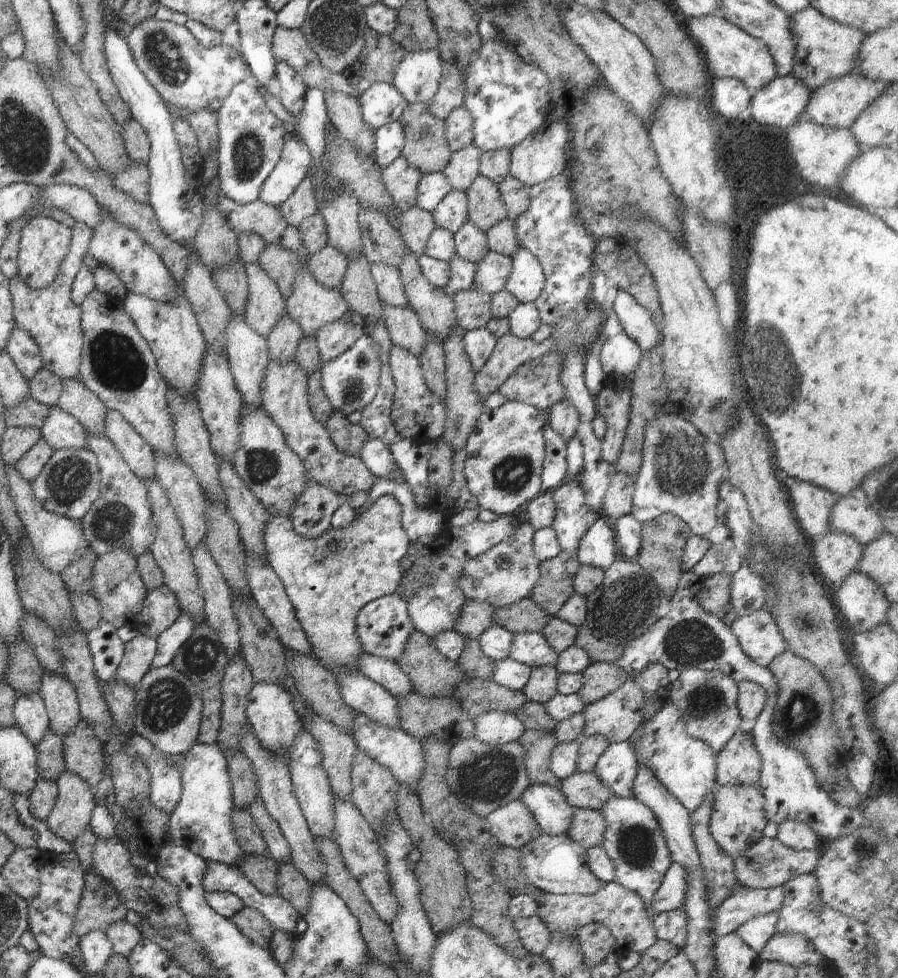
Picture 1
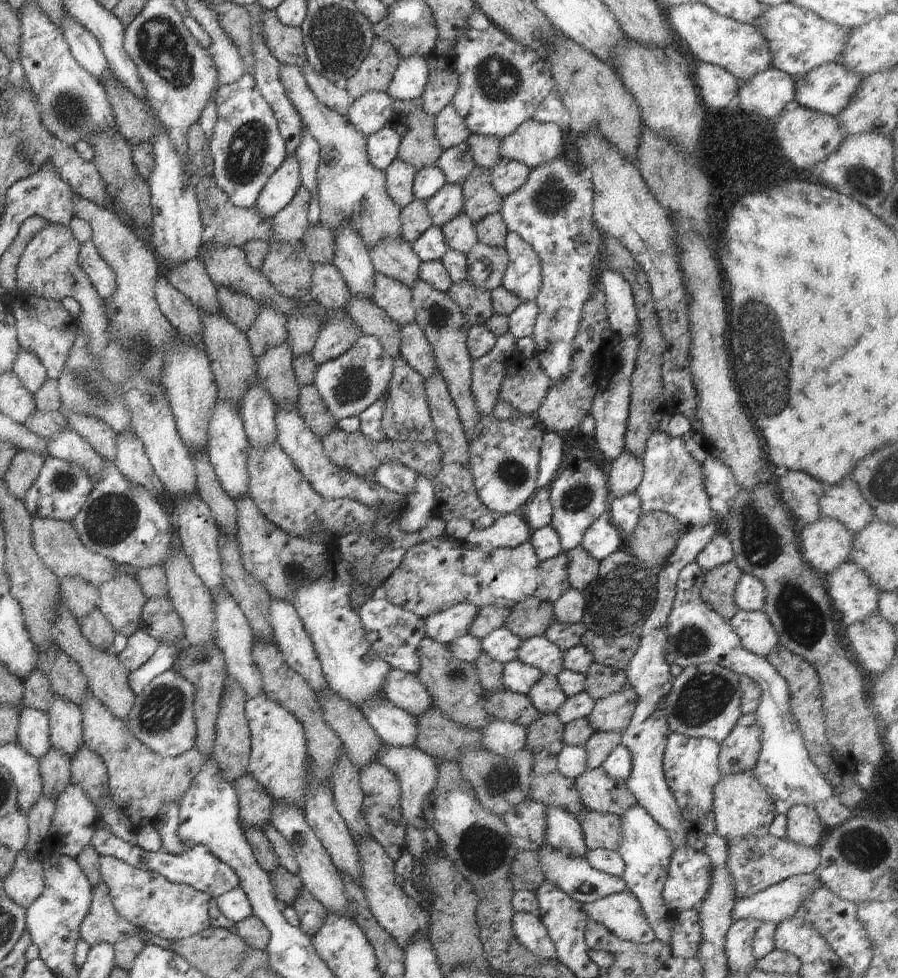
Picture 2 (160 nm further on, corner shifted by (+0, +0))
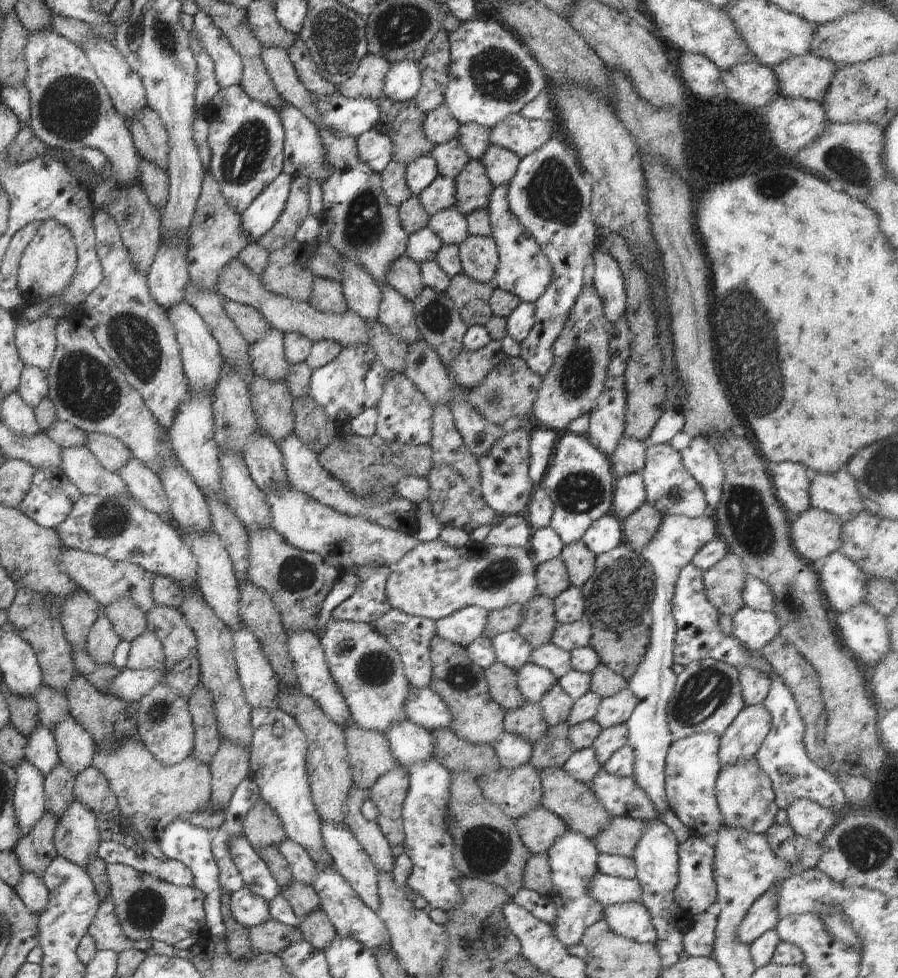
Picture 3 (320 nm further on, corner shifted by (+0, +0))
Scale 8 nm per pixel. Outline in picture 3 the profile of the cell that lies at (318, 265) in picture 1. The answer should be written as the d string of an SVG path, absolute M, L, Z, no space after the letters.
M320 276L313 279L308 302L318 312L341 314L349 310L342 293L341 282L330 280L330 278L320 278Z

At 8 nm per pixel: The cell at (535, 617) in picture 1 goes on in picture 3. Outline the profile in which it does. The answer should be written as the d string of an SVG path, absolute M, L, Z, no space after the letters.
M537 594L525 604L525 615L516 632L533 649L540 648L551 642L552 632L559 624L555 617L553 599Z

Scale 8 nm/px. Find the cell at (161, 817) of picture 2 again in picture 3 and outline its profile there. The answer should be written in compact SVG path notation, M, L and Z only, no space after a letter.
M174 820L170 822L164 832L158 836L157 842L160 846L160 851L170 860L176 860L182 862L194 876L194 882L192 887L200 890L206 898L204 898L204 911L206 914L206 936L218 936L226 935L226 926L221 916L221 902L218 897L221 894L220 884L218 884L218 866L214 862L214 856L212 856L211 838L212 833L207 830L202 830L196 826L192 826L189 822L182 820Z

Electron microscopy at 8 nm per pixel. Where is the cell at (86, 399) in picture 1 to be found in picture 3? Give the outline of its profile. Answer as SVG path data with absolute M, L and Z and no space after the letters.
M86 432L86 436L87 448L98 463L110 472L118 472L120 468L124 468L124 464L128 464L130 458L133 458L132 452L114 436L98 432Z

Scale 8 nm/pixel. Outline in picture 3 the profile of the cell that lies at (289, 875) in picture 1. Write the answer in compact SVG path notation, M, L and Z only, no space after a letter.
M312 910L308 916L302 918L299 930L305 942L310 942L316 950L324 952L326 944L337 936L328 916L320 910Z

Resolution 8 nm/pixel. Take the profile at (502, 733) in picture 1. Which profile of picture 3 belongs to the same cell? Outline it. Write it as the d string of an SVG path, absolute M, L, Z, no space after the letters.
M502 732L500 737L492 744L501 767L514 769L522 764L530 763L532 758L532 745L522 736L510 732Z

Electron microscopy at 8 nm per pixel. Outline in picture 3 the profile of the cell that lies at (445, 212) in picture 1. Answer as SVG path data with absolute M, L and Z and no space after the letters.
M438 175L429 187L418 195L424 210L431 217L439 210L456 206L456 179Z

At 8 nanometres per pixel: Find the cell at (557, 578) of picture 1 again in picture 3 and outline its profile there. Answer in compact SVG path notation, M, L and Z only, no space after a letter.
M561 557L536 564L535 569L538 595L555 599L571 585L566 565Z

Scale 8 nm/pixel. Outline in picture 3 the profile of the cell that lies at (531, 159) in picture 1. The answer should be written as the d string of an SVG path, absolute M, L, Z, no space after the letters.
M516 113L491 128L490 142L524 158L552 138L551 121L527 119Z

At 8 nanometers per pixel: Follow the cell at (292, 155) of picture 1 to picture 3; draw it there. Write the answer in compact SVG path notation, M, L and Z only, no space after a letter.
M282 172L242 214L240 228L251 242L257 242L260 236L264 236L276 224L286 207L293 180L294 176Z

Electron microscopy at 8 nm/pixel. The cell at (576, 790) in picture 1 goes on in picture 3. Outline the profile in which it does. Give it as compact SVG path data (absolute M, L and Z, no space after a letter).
M602 767L587 785L608 814L629 816L643 821L660 818L646 792L636 786L633 776L619 777Z

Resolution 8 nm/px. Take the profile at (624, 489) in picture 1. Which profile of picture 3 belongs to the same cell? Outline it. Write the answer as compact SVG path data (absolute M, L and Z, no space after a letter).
M622 435L610 458L615 478L630 473L642 472L645 465L645 450L648 442Z

